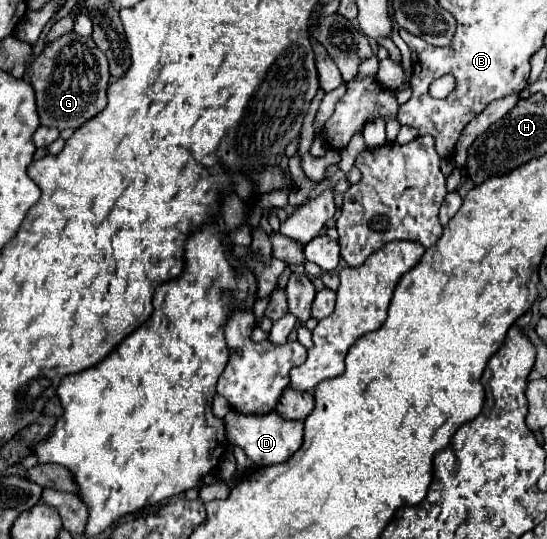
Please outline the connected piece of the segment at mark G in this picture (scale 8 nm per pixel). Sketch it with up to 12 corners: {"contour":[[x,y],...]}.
{"contour":[[64,34],[32,62],[42,126],[76,130],[106,106],[108,60]]}

